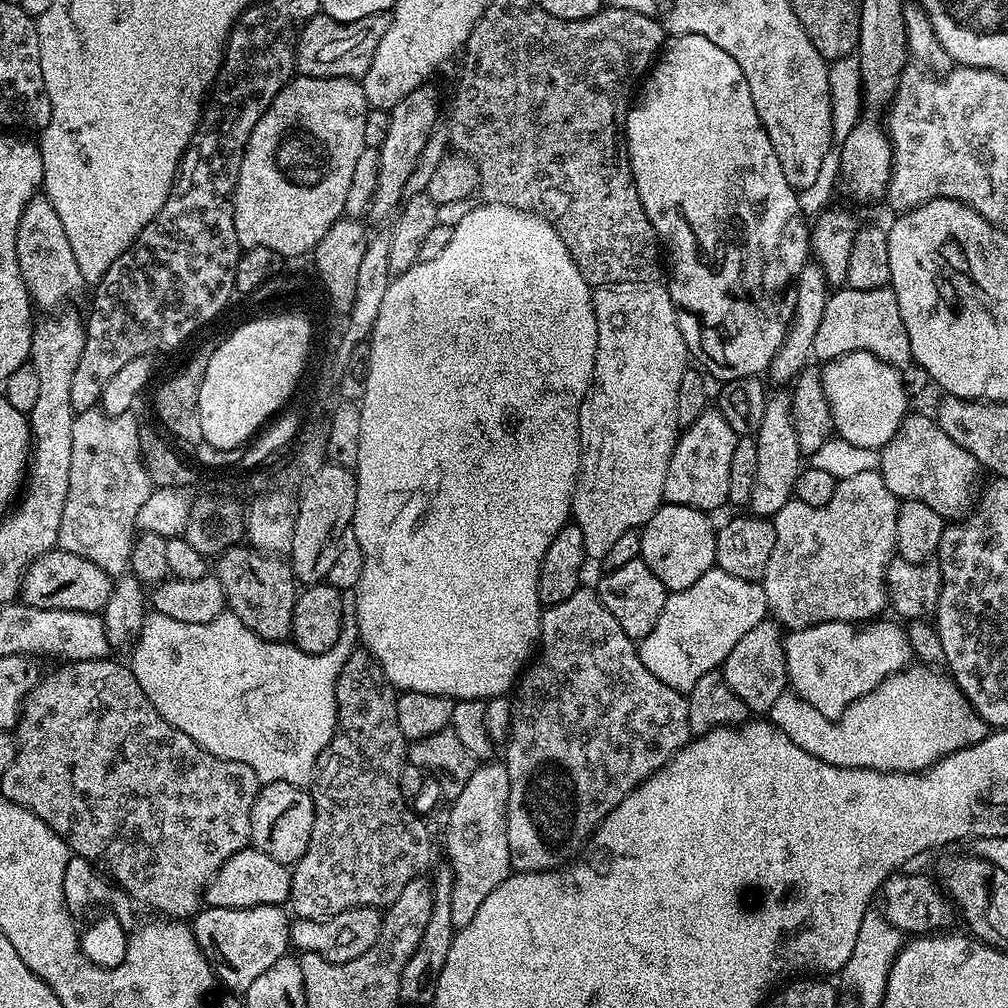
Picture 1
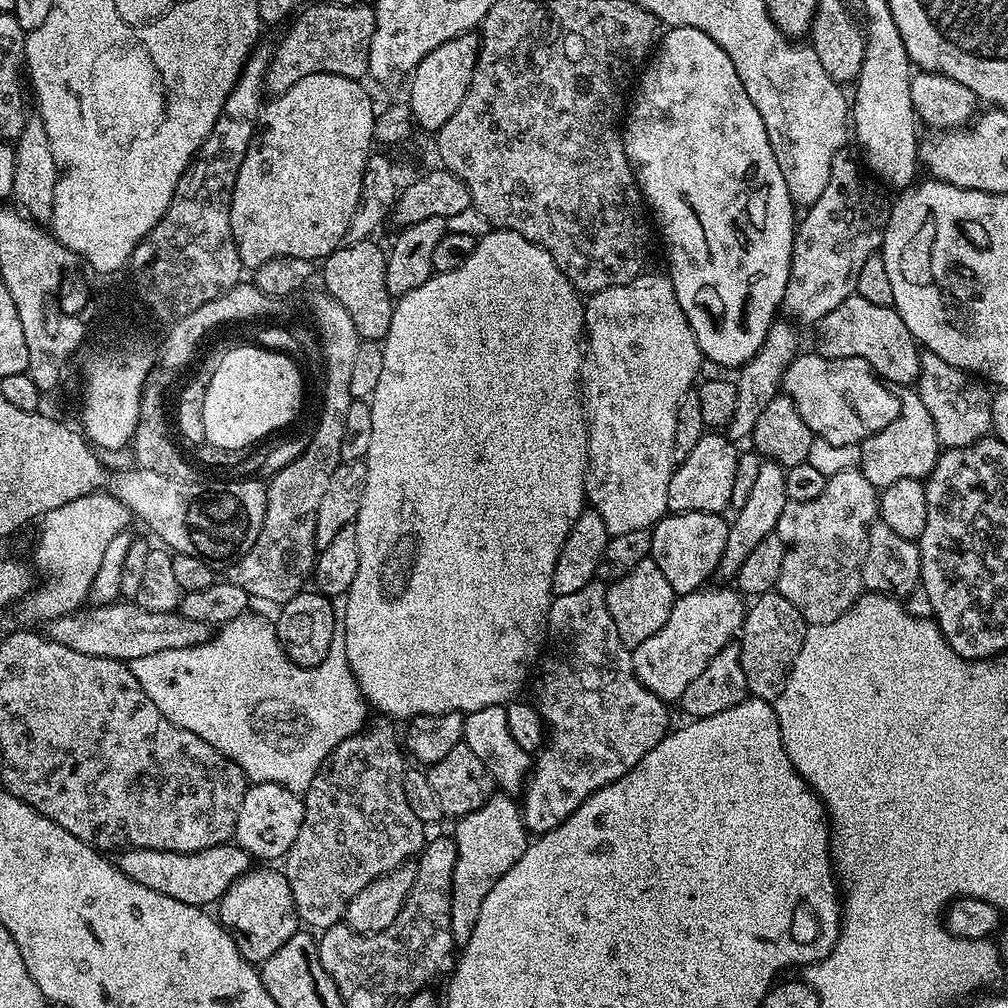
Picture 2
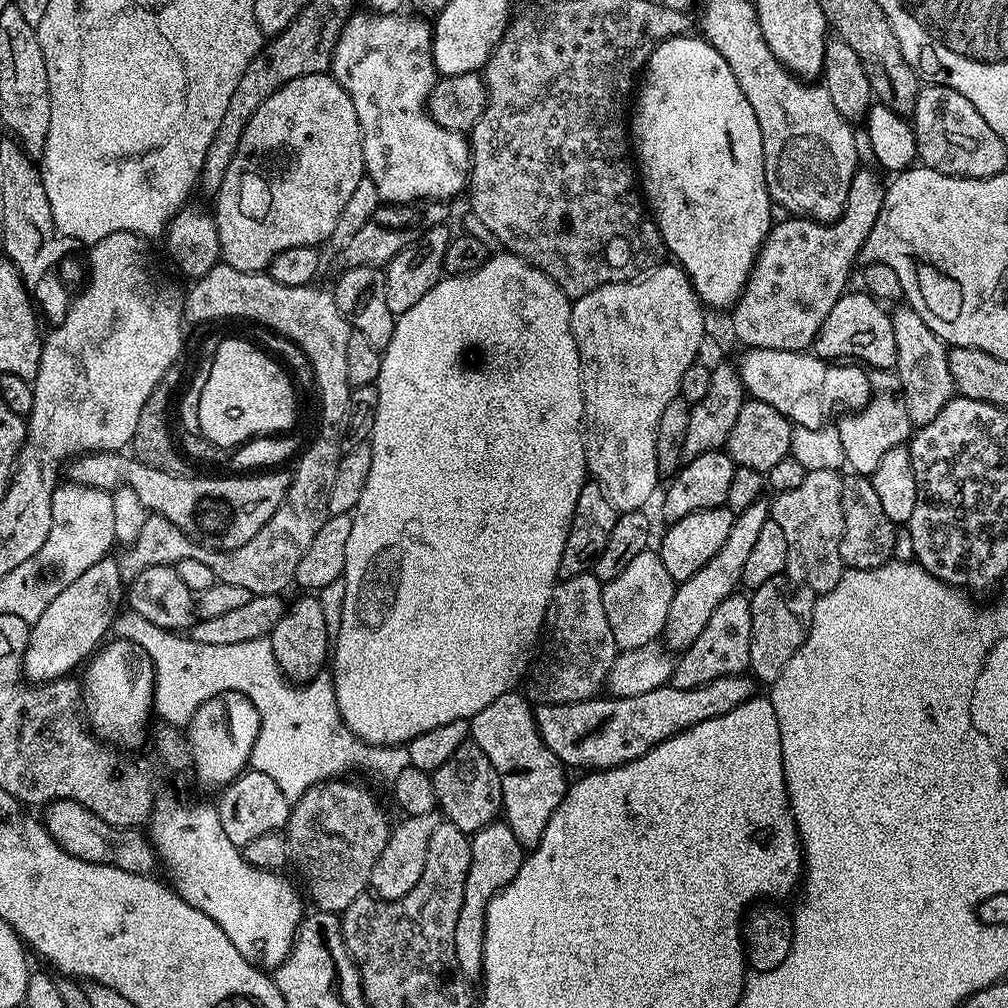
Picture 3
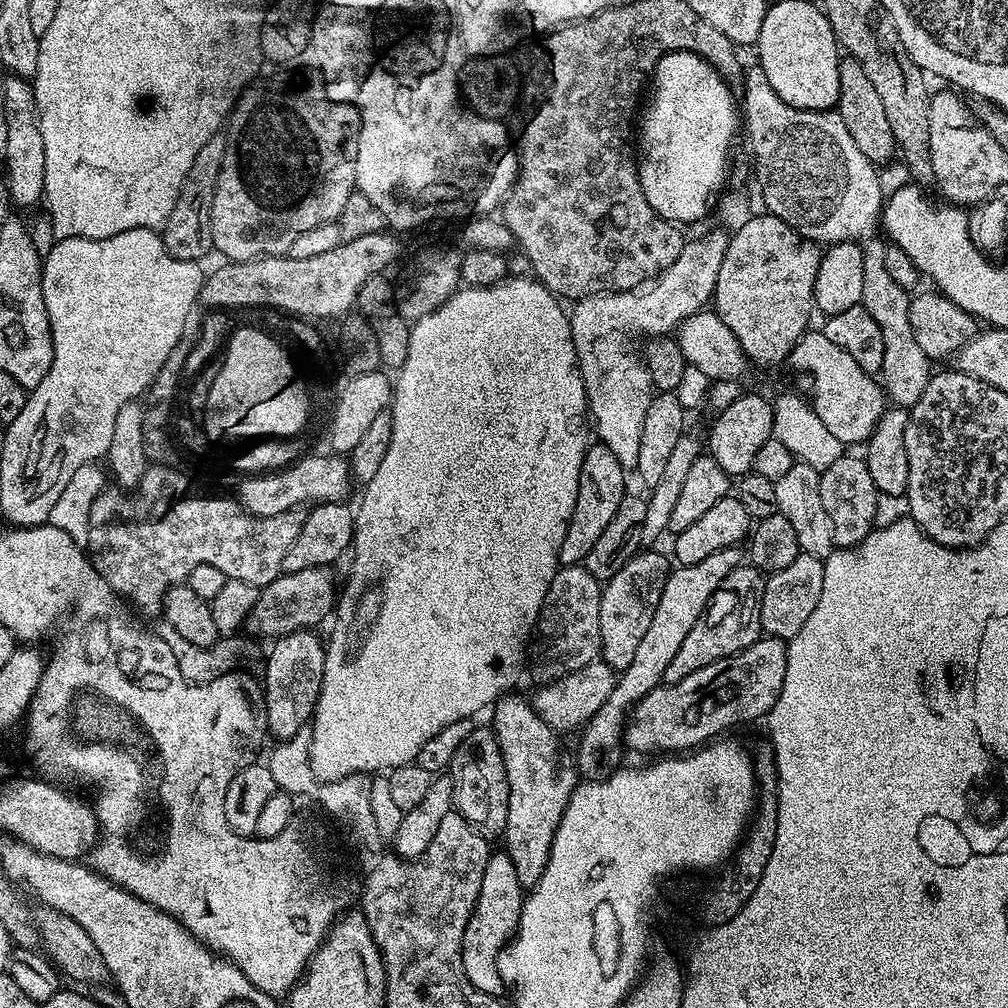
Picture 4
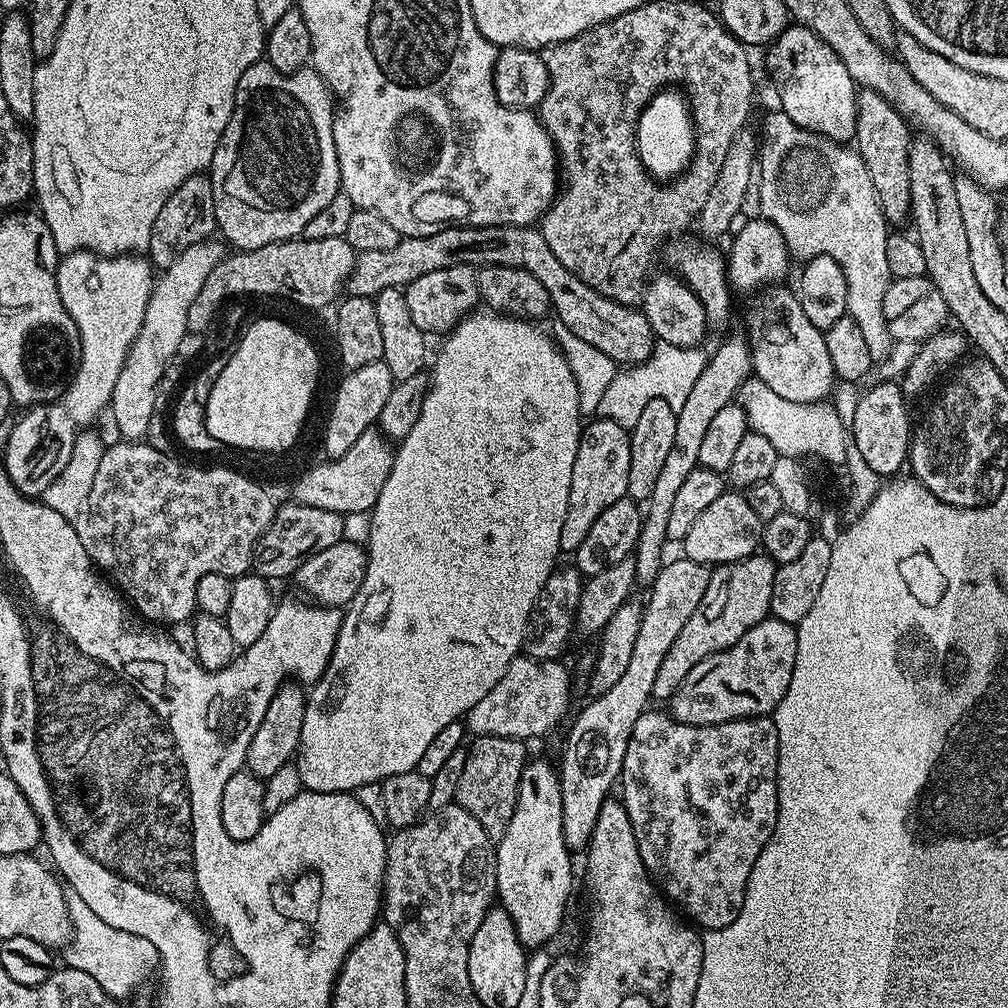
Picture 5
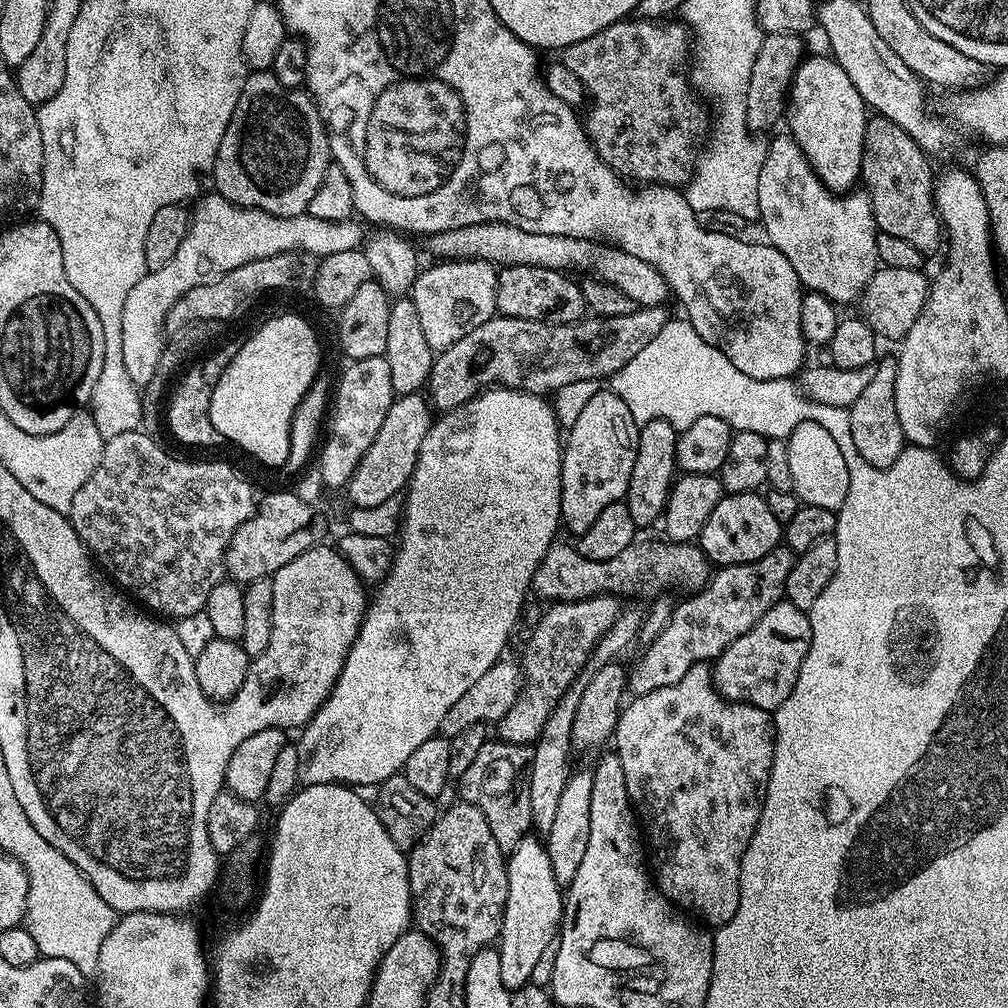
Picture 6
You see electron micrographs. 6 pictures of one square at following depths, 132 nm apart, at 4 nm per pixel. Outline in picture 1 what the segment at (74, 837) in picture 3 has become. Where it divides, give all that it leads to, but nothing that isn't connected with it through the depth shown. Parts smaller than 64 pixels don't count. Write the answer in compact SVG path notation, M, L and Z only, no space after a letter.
M254 847L238 850L212 876L212 881L204 889L203 903L209 908L253 908L254 906L283 905L292 894L292 868L287 864L270 858L270 854L262 854L262 850Z

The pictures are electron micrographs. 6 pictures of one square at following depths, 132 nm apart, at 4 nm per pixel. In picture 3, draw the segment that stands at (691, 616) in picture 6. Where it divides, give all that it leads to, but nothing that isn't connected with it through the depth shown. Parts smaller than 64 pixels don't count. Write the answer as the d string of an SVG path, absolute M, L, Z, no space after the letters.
M733 594L723 600L710 614L706 630L694 638L689 648L679 653L672 666L671 687L678 690L690 690L703 684L714 682L723 676L741 675L749 667L750 656L750 600L747 595Z

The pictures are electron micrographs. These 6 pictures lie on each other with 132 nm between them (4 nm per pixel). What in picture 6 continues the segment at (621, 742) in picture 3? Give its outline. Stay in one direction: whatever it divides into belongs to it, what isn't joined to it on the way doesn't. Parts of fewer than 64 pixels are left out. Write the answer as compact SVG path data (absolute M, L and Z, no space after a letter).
M787 598L779 600L774 606L770 606L770 610L766 610L766 614L762 614L762 618L758 618L753 628L742 634L742 638L730 642L730 646L726 646L721 656L716 657L711 665L712 683L725 700L736 700L740 704L753 704L759 708L774 710L782 706L786 698L790 698L794 682L798 682L802 662L810 650L811 637L810 618L807 612L798 610L798 606L791 604Z

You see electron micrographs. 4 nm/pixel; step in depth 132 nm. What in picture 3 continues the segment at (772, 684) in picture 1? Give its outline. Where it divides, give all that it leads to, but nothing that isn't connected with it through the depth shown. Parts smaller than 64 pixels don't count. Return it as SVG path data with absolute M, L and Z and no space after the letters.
M771 580L762 586L758 586L750 596L750 656L748 663L750 672L757 681L768 680L775 682L780 676L780 671L794 658L794 654L802 646L802 642L808 636L808 625L812 623L812 605L814 603L813 593L807 590L796 590L793 596L788 596L786 589L780 582Z

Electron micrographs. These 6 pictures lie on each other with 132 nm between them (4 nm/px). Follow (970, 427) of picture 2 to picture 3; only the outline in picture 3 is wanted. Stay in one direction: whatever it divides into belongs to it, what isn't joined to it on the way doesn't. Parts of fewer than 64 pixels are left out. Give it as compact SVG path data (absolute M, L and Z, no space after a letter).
M901 306L897 312L891 313L894 326L894 346L896 347L895 375L900 375L900 388L902 399L906 406L906 414L914 426L928 424L946 406L946 402L954 395L954 385L950 366L948 365L948 353L943 340L918 318L913 308Z

